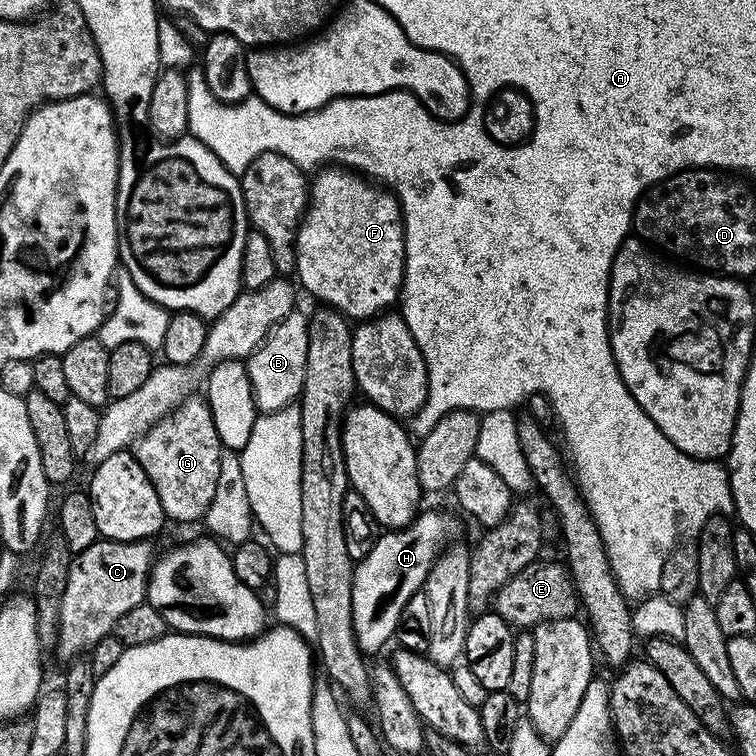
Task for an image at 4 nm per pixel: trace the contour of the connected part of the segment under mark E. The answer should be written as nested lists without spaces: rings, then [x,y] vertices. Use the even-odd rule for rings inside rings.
[[[536,559],[533,564],[526,566],[510,582],[506,582],[492,597],[491,607],[504,621],[516,630],[532,630],[545,620],[567,620],[575,617],[578,612],[578,597],[576,586],[572,583],[571,575],[563,563]]]

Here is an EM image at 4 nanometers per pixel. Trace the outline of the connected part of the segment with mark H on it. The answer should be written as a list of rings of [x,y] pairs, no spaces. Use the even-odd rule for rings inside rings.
[[[421,511],[405,528],[381,534],[378,542],[374,542],[374,550],[355,565],[352,573],[354,634],[361,652],[376,652],[388,639],[395,637],[402,606],[427,585],[430,570],[449,539],[447,536],[448,520],[442,513]]]

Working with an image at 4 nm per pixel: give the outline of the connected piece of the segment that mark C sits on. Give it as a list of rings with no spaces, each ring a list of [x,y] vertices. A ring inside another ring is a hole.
[[[95,540],[86,550],[75,553],[70,566],[70,578],[66,578],[66,590],[62,594],[60,607],[60,625],[56,638],[55,655],[60,655],[64,662],[71,662],[91,653],[102,638],[113,635],[118,618],[134,610],[134,606],[145,603],[148,595],[148,573],[152,571],[154,555],[148,540]]]

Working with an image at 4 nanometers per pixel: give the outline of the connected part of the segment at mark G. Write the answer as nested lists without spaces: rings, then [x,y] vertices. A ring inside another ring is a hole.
[[[210,414],[203,415],[184,416],[181,420],[176,420],[175,415],[165,416],[138,437],[134,445],[136,460],[142,470],[146,470],[146,478],[150,478],[154,490],[158,490],[165,517],[180,524],[203,521],[218,487],[222,445],[218,430],[214,430],[214,418]]]

